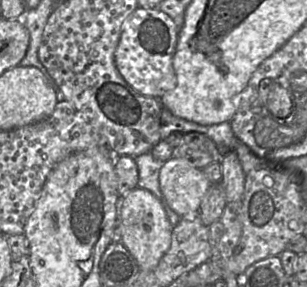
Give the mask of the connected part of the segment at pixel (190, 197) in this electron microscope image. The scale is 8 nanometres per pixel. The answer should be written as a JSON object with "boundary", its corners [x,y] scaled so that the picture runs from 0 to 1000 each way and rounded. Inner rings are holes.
{"boundary":[[[586,544],[531,568],[518,641],[541,707],[590,760],[648,749],[658,697],[691,645],[661,592]]]}

